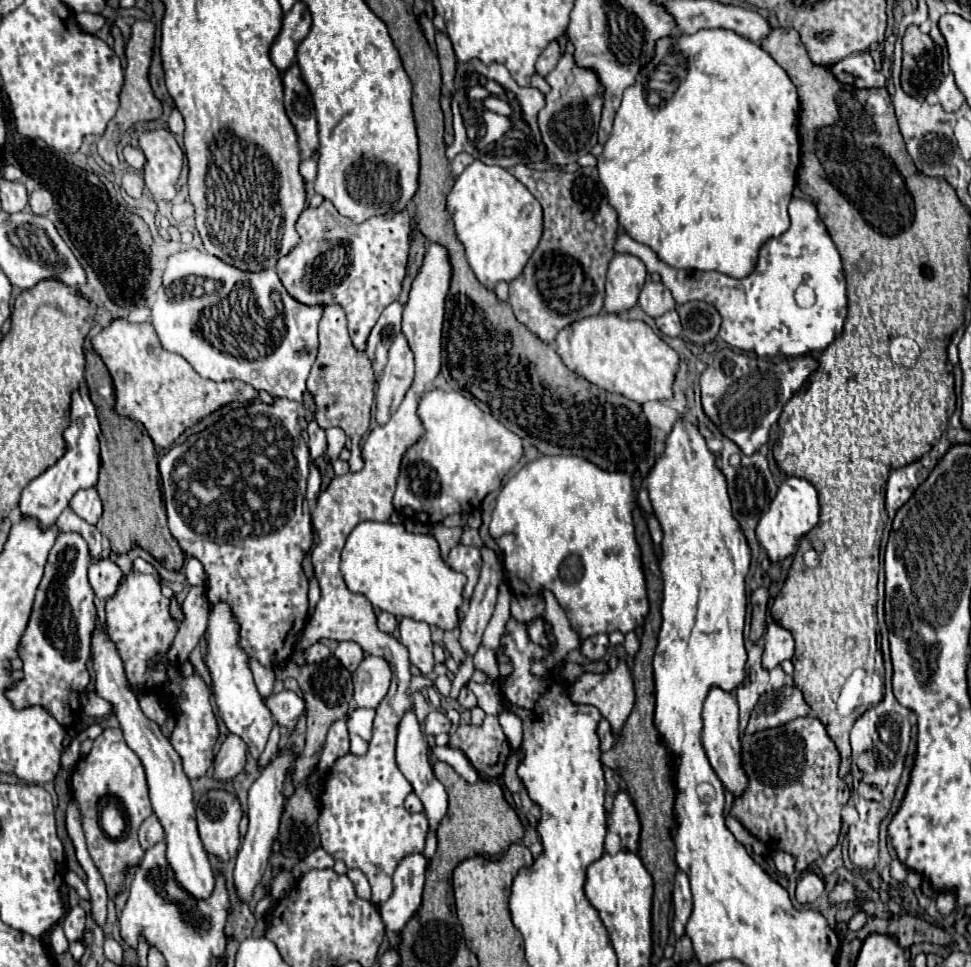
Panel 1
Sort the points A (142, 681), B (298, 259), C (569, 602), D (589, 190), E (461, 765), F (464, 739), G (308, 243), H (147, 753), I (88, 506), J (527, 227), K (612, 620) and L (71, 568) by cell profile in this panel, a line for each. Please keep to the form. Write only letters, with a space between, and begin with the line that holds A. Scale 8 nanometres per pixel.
A
B G
C K
D
E
F
H
I
J
L

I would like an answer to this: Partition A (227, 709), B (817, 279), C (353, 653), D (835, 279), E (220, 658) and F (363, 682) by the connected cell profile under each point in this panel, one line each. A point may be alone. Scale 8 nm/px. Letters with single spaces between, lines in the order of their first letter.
A E
B D
C
F

